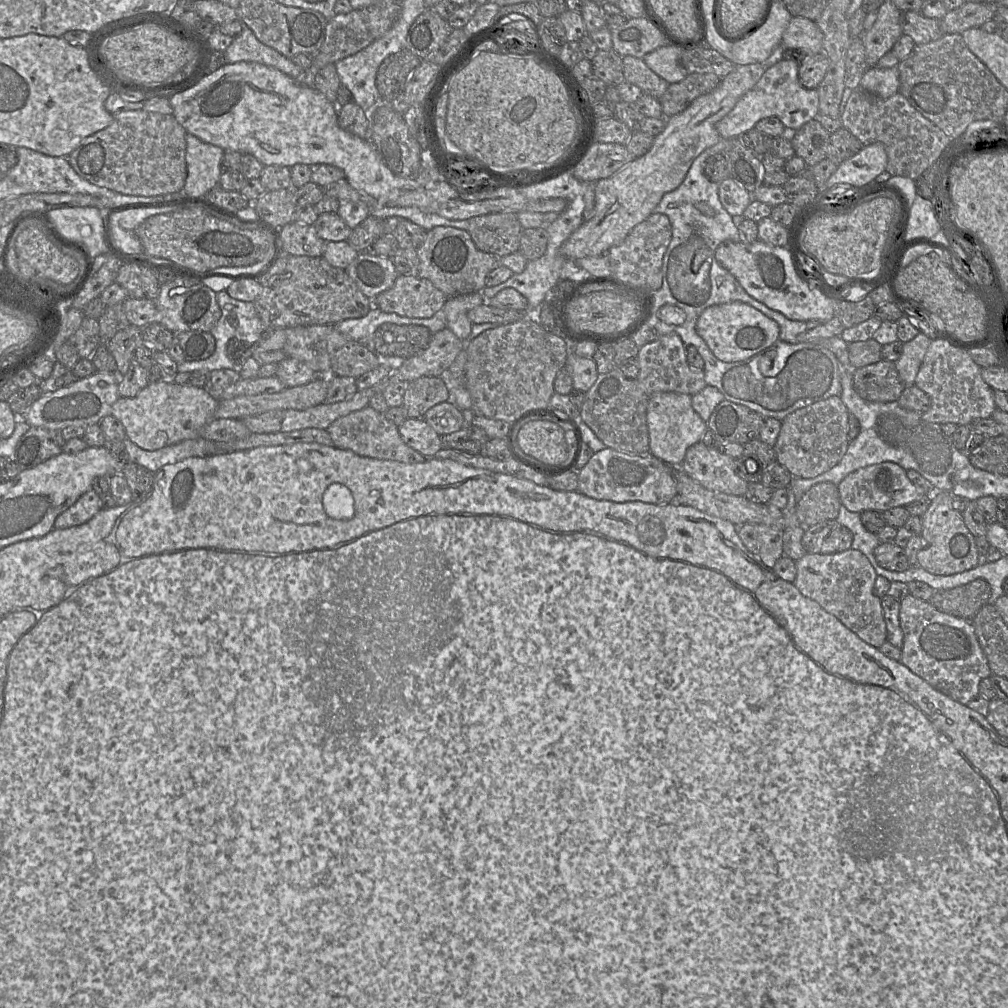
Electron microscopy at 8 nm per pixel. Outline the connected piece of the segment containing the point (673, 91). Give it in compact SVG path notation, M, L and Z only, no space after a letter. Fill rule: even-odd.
M691 73L683 80L668 85L659 99L663 117L669 118L684 111L697 97L715 89L721 78L713 73Z

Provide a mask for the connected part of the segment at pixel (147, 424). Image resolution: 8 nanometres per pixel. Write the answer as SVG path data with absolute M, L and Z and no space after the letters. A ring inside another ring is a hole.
M166 380L149 383L135 397L119 397L112 405L111 415L121 421L129 440L144 450L155 451L198 438L200 430L214 419L218 403L207 388L183 386Z

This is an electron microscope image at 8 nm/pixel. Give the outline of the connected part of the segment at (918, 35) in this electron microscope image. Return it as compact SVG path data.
M905 11L901 16L902 33L910 36L915 45L926 44L942 37L940 20L928 18L920 11Z

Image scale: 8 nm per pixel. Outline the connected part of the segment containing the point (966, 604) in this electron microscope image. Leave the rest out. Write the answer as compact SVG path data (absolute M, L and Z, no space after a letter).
M975 579L951 589L935 590L928 600L937 610L958 618L971 620L987 604L991 586L985 579Z

